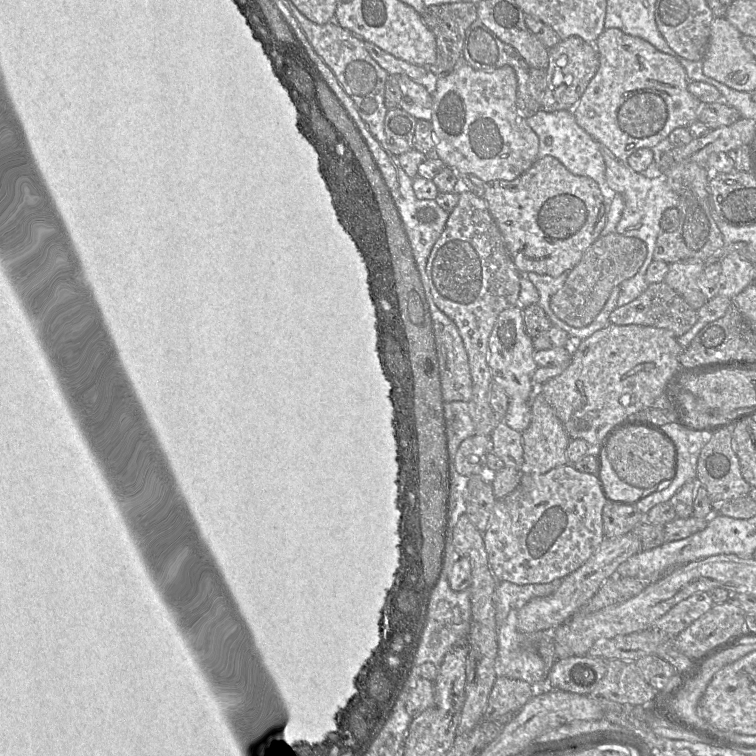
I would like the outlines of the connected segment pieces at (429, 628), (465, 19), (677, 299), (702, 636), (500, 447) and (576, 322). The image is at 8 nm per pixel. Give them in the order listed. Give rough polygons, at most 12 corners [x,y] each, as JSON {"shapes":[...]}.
{"shapes":[[[445,539],[442,569],[430,593],[414,659],[439,667],[467,641],[471,591],[448,582],[460,555]],[[463,1],[425,7],[436,39],[428,70],[443,76],[463,63],[466,31],[478,19]],[[664,281],[616,307],[609,321],[671,330],[697,322],[697,310]],[[736,601],[714,604],[674,637],[690,659],[745,633]],[[499,421],[491,452],[505,466],[524,462],[522,433]],[[599,236],[552,295],[575,328],[591,324],[647,254],[639,238]]]}

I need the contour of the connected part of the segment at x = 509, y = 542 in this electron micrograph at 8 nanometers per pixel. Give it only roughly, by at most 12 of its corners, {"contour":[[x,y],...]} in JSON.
{"contour":[[523,474],[482,533],[500,581],[549,583],[604,539],[597,474]]}

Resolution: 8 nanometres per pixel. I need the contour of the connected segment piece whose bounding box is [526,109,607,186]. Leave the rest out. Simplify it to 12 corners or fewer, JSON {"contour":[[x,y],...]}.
{"contour":[[540,109],[526,118],[538,159],[607,185],[600,145],[572,111]]}

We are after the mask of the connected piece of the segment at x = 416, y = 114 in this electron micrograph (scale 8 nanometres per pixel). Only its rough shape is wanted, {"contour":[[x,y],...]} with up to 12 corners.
{"contour":[[395,75],[399,107],[430,121],[432,95],[406,75]]}

